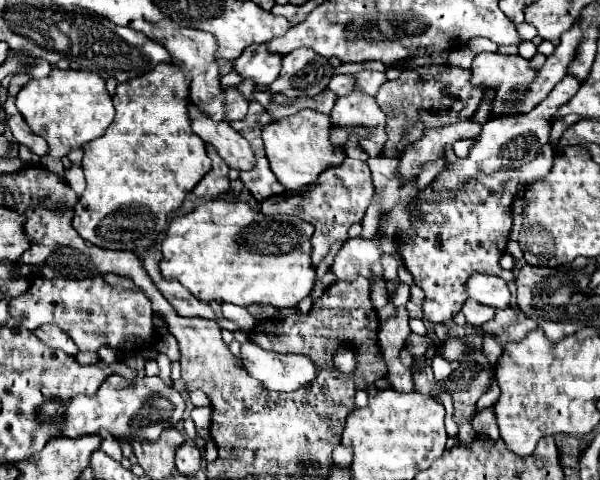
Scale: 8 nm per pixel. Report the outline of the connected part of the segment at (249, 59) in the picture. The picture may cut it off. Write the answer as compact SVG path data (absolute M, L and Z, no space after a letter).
M249 45L237 59L233 59L233 71L253 79L261 87L269 87L273 79L277 79L279 69L281 55L271 53L265 45Z

